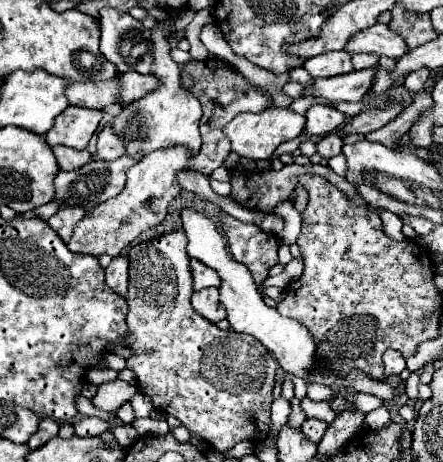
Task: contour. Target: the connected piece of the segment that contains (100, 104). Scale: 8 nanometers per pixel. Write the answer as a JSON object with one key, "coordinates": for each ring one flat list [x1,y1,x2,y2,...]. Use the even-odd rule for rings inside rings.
{"coordinates":[[119,76,111,78,111,82,71,82,65,94,73,106,103,110,105,106,121,102]]}

